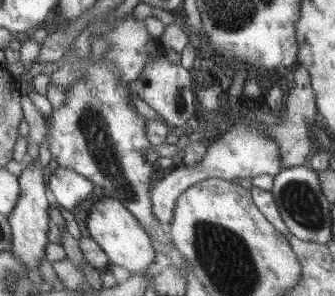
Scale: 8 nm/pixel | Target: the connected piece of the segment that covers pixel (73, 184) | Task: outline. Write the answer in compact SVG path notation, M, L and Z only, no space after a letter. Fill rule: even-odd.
M58 166L48 181L50 197L69 211L83 199L87 199L93 187L92 181L69 168Z

